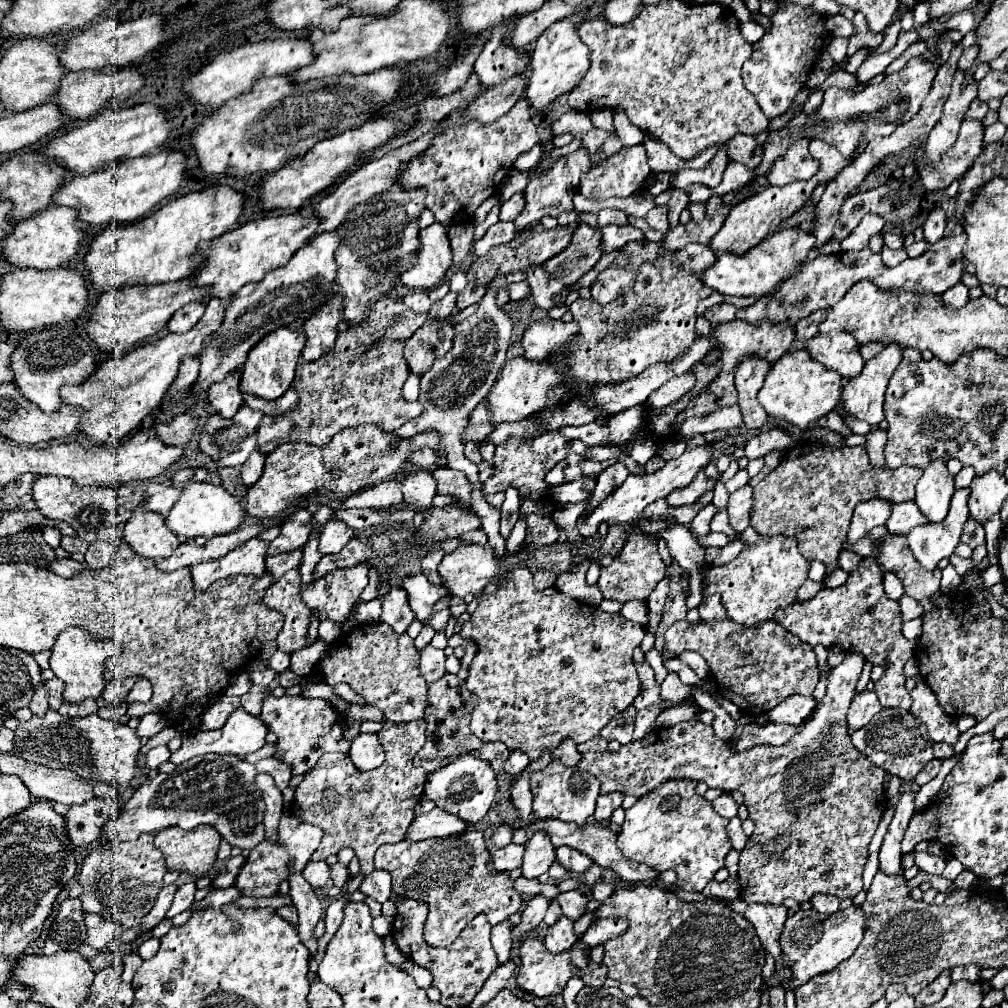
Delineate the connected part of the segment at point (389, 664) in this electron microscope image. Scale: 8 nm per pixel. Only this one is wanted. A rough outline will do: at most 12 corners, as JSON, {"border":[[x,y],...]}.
{"border":[[358,624],[318,670],[388,720],[424,718],[428,684],[408,634]]}

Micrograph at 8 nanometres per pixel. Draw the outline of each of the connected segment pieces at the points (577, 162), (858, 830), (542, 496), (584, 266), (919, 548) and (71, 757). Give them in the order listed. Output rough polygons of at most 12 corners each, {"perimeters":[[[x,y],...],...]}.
{"perimeters":[[[576,150],[536,172],[524,190],[518,230],[572,208],[570,186],[590,170]],[[848,652],[784,746],[690,720],[588,752],[601,794],[740,790],[740,896],[854,898],[888,806]],[[558,430],[496,446],[484,490],[546,502],[544,476],[564,460]],[[582,222],[570,246],[544,262],[552,276],[574,284],[604,250],[600,230]],[[956,490],[940,524],[906,534],[922,568],[950,558],[968,518],[970,490]],[[54,710],[14,730],[16,754],[128,784],[140,738],[98,714]]]}

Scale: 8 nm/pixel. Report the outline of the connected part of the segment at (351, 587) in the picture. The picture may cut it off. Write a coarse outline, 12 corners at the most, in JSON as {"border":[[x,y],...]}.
{"border":[[370,564],[302,586],[320,620],[342,624],[366,588]]}

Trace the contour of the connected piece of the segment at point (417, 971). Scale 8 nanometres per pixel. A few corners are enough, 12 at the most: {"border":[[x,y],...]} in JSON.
{"border":[[412,960],[400,966],[400,970],[416,980],[420,988],[432,984],[432,976]]}

